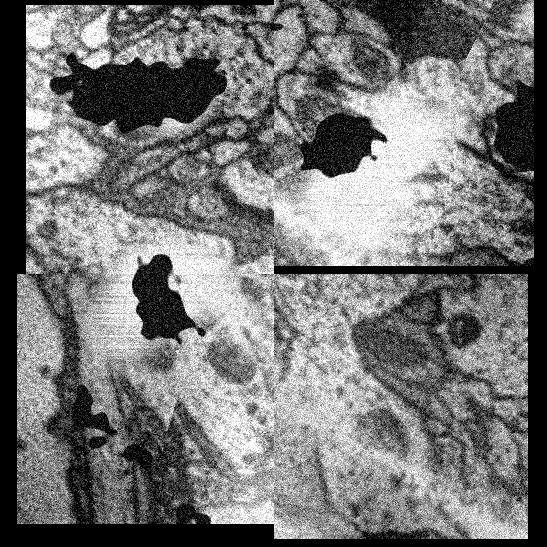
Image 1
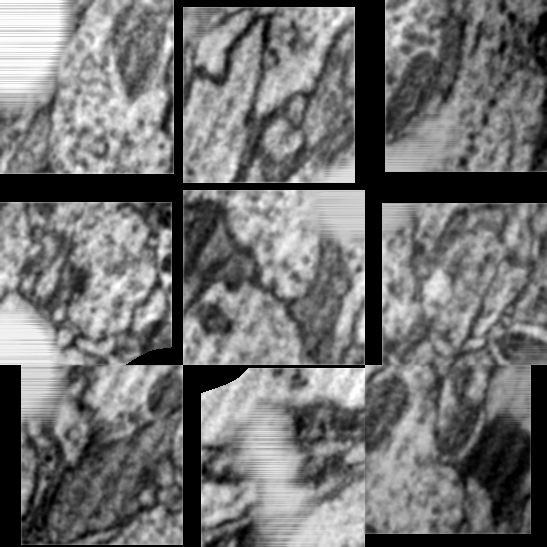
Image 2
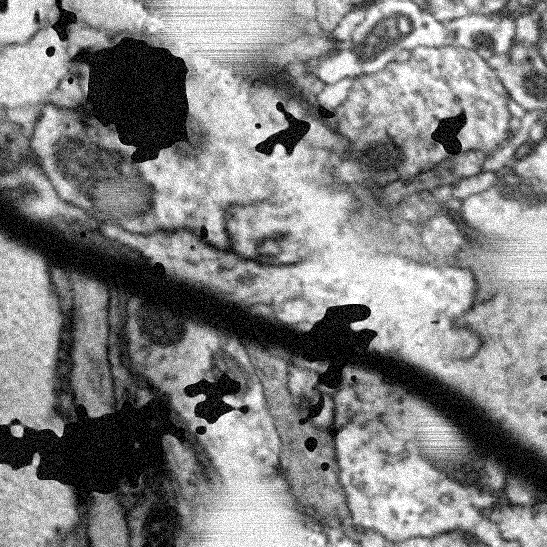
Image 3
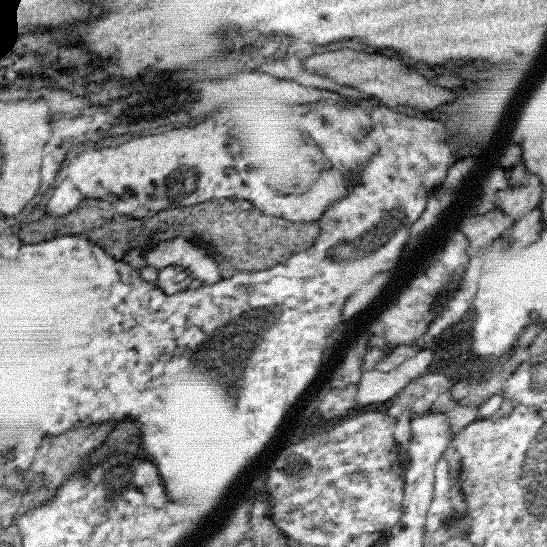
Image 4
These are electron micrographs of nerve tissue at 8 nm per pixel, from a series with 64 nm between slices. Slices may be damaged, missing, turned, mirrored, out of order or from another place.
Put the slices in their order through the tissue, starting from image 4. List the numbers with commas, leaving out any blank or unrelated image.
4, 3, 1, 2

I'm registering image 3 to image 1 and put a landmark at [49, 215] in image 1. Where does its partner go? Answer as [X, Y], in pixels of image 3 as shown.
[297, 279]

